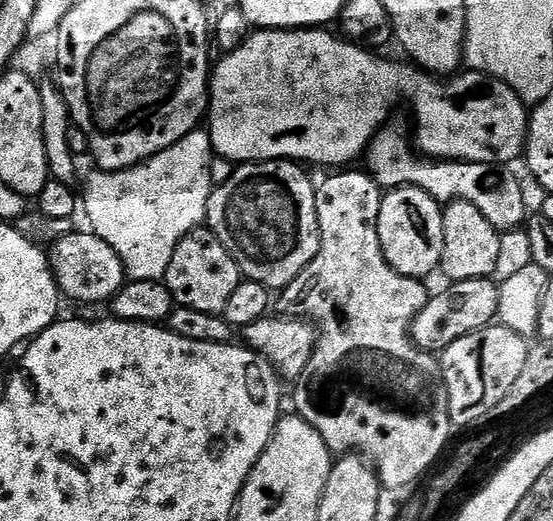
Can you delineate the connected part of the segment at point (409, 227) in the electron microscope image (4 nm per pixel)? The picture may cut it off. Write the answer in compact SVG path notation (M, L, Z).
M392 188L381 202L381 210L377 218L377 234L381 238L381 250L385 254L385 262L397 270L402 276L427 278L431 271L439 268L445 250L445 230L443 229L443 208L440 201L434 200L423 188Z

